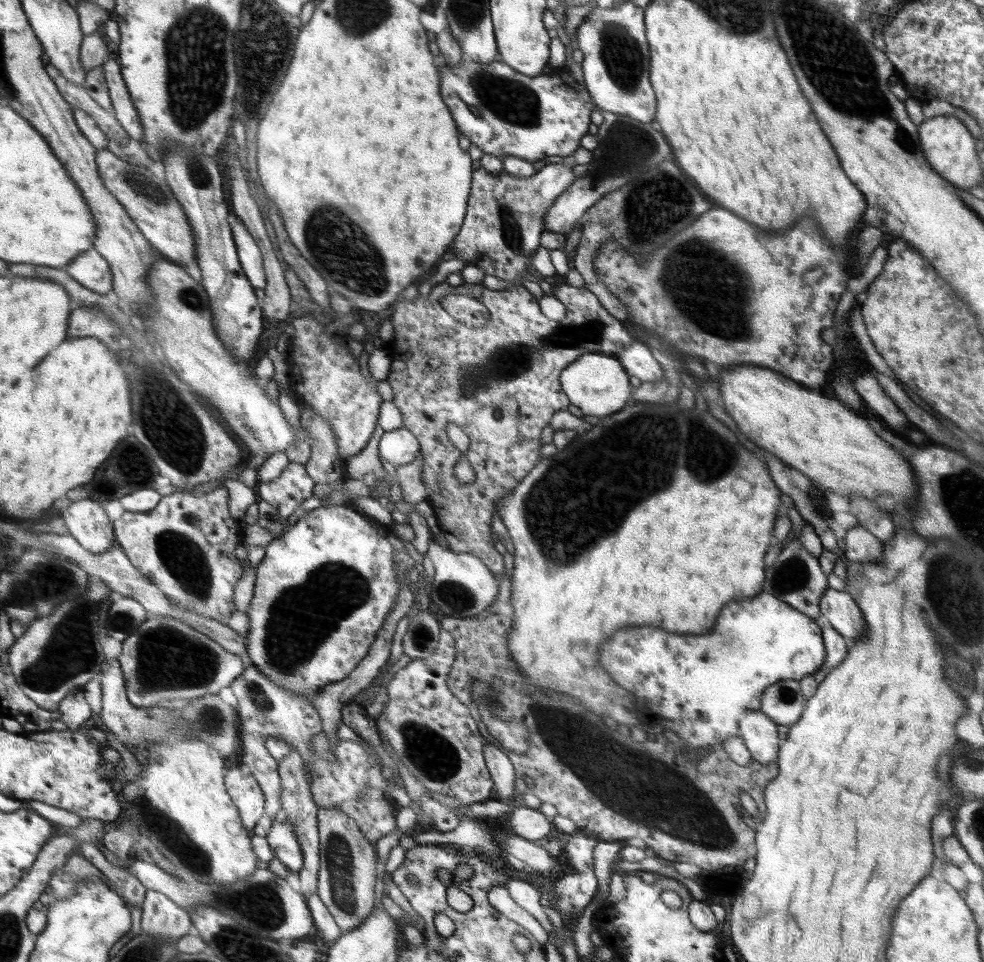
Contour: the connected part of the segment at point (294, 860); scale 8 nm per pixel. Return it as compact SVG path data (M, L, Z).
M288 815L284 819L274 818L272 821L266 840L274 856L285 863L288 870L291 870L290 876L286 879L292 884L294 890L299 891L297 873L304 866L304 853L296 829L294 829L294 822L289 821Z

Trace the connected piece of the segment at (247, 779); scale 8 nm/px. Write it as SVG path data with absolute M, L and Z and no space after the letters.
M238 764L236 766L238 768L231 766L230 774L226 773L226 778L224 778L226 792L237 805L244 826L252 830L265 812L265 799L259 782L250 773L244 774Z

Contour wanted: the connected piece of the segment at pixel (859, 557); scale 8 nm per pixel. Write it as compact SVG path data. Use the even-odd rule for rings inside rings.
M863 526L847 530L845 556L852 563L880 563L882 561L883 544Z

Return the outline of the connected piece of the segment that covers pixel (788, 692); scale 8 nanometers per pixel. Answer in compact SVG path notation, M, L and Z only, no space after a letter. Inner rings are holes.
M781 679L764 689L759 710L777 724L790 725L801 717L808 701L798 680Z

